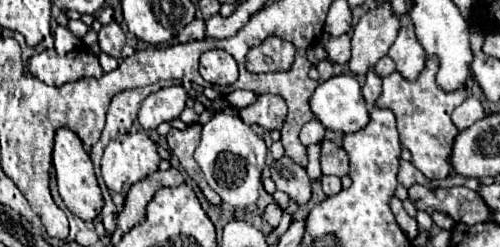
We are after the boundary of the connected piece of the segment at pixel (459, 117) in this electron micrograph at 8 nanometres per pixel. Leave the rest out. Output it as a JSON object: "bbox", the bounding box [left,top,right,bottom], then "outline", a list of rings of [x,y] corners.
{"bbox":[452,98,484,130],"outline":[[[466,98],[454,112],[452,112],[452,122],[456,124],[458,130],[466,130],[470,128],[476,120],[484,118],[484,110],[482,104],[476,98]]]}

